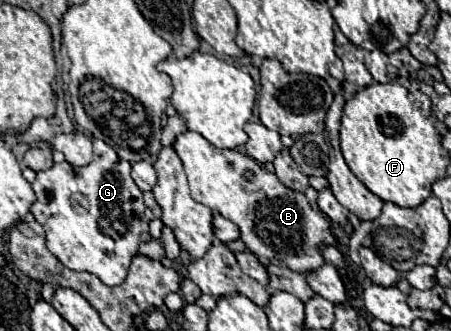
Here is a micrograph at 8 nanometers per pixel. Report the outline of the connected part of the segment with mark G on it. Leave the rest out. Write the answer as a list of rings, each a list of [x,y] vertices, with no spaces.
[[[93,141],[93,159],[87,167],[71,167],[69,163],[55,163],[47,171],[39,171],[33,183],[33,191],[37,195],[31,213],[43,225],[47,235],[47,249],[69,269],[73,271],[87,271],[97,275],[105,285],[115,287],[121,285],[127,277],[129,263],[137,255],[139,249],[139,235],[149,231],[147,219],[143,215],[145,203],[143,193],[135,185],[129,175],[131,165],[117,157],[117,151],[105,141]]]

